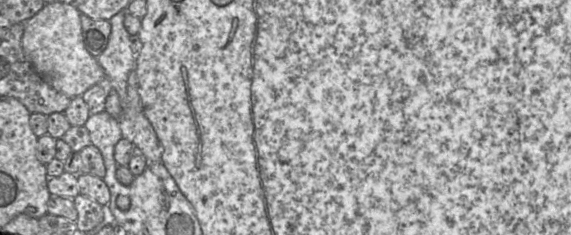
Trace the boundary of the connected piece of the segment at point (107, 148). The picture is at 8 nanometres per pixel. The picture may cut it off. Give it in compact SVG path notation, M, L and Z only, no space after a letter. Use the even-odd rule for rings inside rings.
M107 111L90 115L87 119L84 127L88 130L91 143L99 149L103 157L105 167L108 167L108 180L109 180L109 191L110 201L116 201L119 195L123 195L123 185L116 178L117 162L114 158L114 147L116 143L123 138L123 132L120 129L119 119L112 117Z

